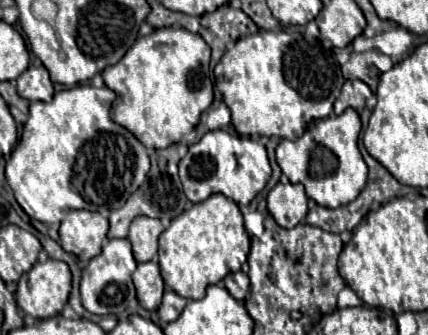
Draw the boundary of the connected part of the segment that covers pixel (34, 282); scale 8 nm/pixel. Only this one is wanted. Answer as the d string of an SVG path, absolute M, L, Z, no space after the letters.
M48 258L46 262L36 262L32 270L24 272L16 302L18 308L32 318L54 318L62 312L72 290L72 274L66 262Z

